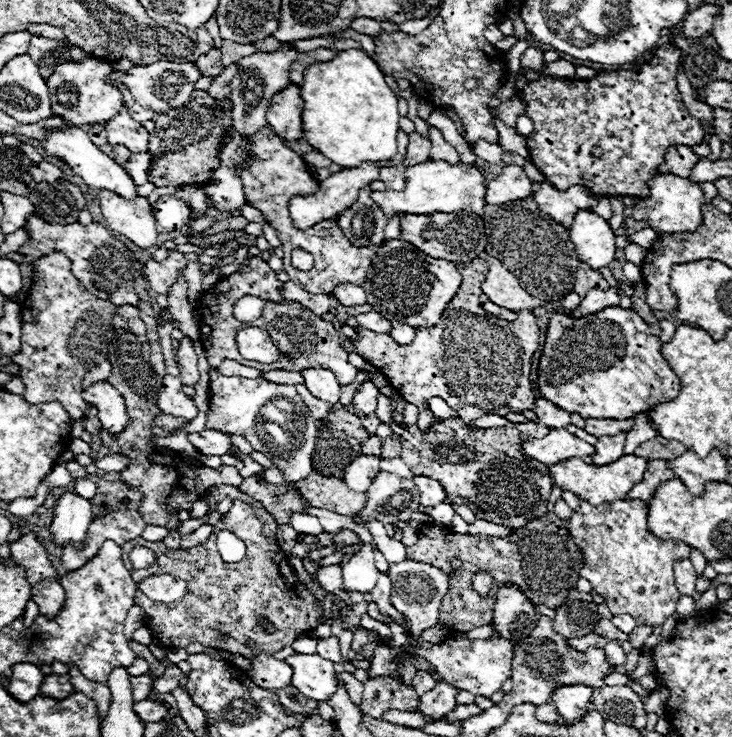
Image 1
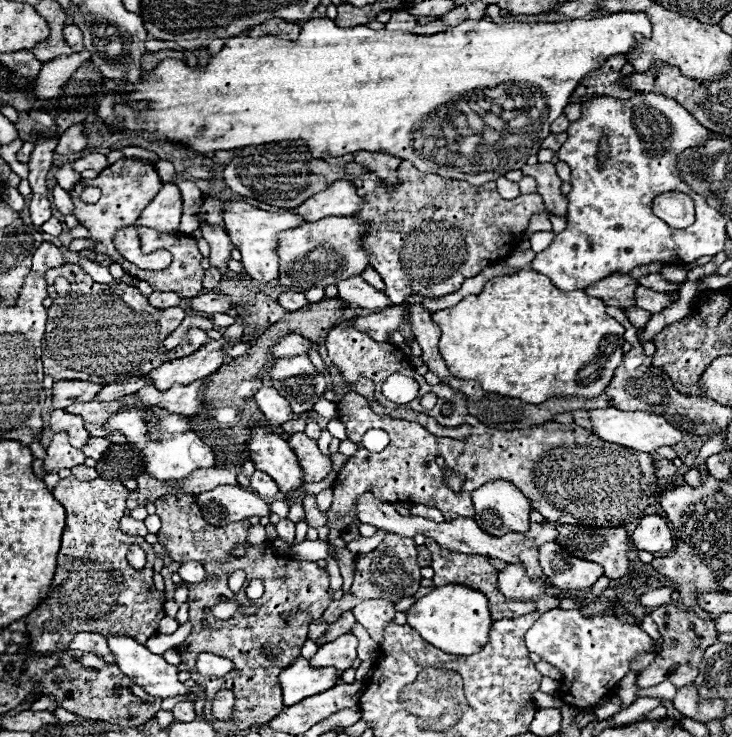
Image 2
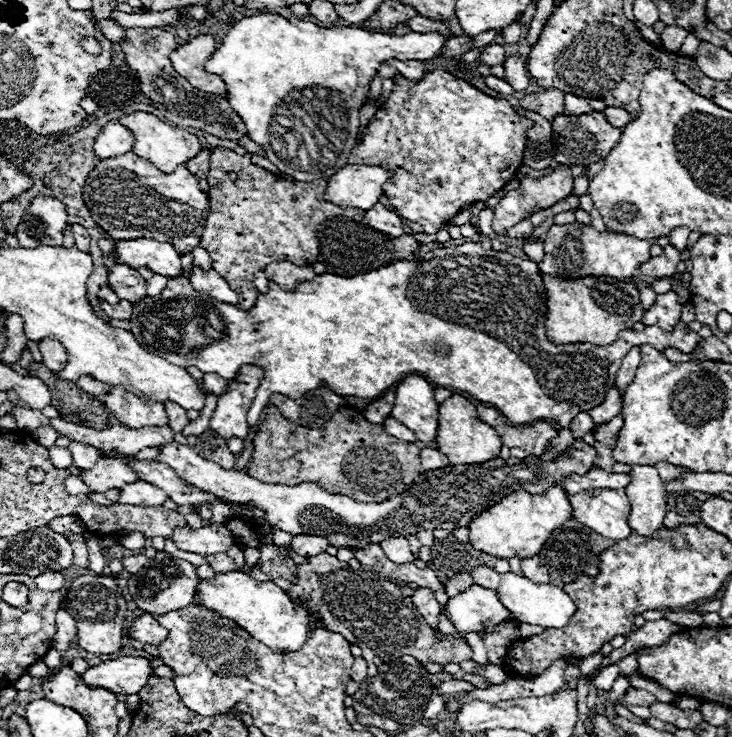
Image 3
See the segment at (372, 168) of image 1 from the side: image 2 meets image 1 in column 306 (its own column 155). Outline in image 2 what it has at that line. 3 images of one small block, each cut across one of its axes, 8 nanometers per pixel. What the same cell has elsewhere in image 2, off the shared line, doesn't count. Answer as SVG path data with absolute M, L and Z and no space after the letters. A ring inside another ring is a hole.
M166 182L162 186L162 190L154 196L154 200L142 212L138 224L156 228L162 232L174 232L174 230L178 230L180 216L182 216L180 190L176 188L176 184Z

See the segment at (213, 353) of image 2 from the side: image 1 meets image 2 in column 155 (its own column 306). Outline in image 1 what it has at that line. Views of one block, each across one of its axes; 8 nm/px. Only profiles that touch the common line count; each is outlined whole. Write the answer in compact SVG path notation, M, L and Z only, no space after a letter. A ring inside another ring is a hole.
M306 368L302 372L304 376L304 384L308 386L310 394L316 394L316 398L330 402L330 404L338 404L340 402L340 390L342 386L338 384L336 376L330 370L324 368Z

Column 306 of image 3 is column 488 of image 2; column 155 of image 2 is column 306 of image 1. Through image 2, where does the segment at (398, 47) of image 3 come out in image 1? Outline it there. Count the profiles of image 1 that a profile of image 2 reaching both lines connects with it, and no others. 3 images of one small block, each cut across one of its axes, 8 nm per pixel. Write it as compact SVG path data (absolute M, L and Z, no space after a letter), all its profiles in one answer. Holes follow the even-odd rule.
M344 50L330 62L316 62L306 68L304 84L300 86L304 100L302 128L306 142L320 154L330 158L342 168L356 168L360 162L380 162L396 156L398 134L398 96L386 86L384 74L378 64L364 50Z

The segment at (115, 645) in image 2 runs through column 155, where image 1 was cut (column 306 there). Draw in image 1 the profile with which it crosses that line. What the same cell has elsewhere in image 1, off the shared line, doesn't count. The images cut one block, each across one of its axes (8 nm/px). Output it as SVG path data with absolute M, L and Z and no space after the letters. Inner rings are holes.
M290 654L288 662L294 670L292 686L296 686L304 696L326 702L332 692L336 692L334 664L318 654Z

